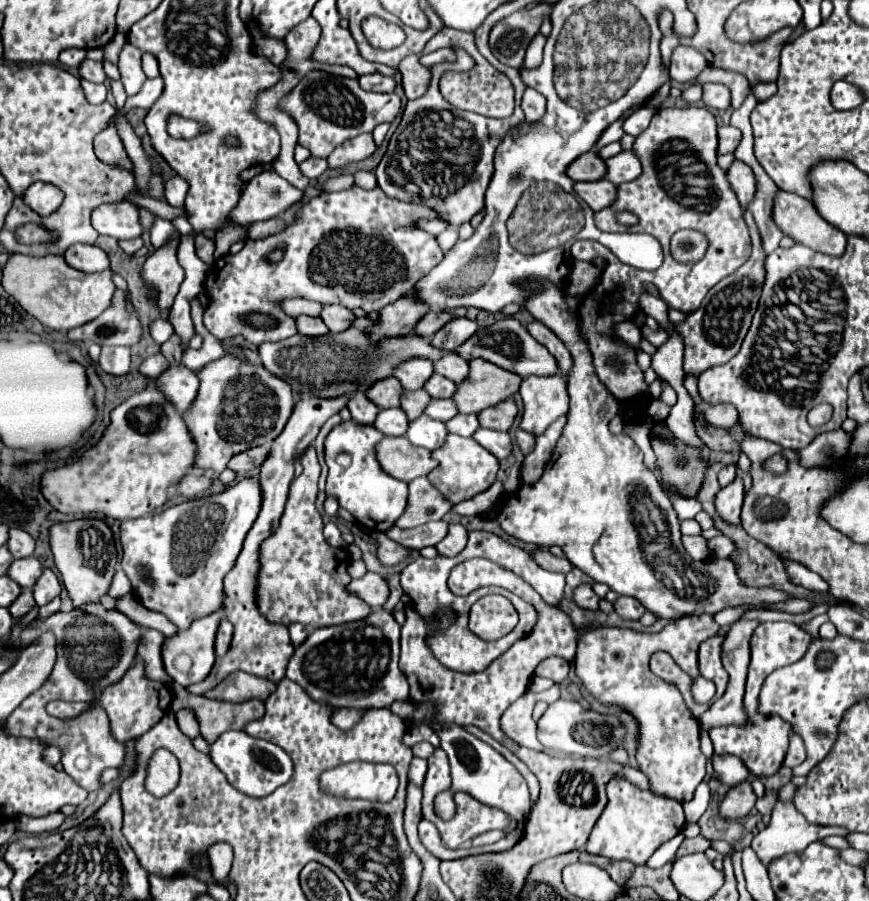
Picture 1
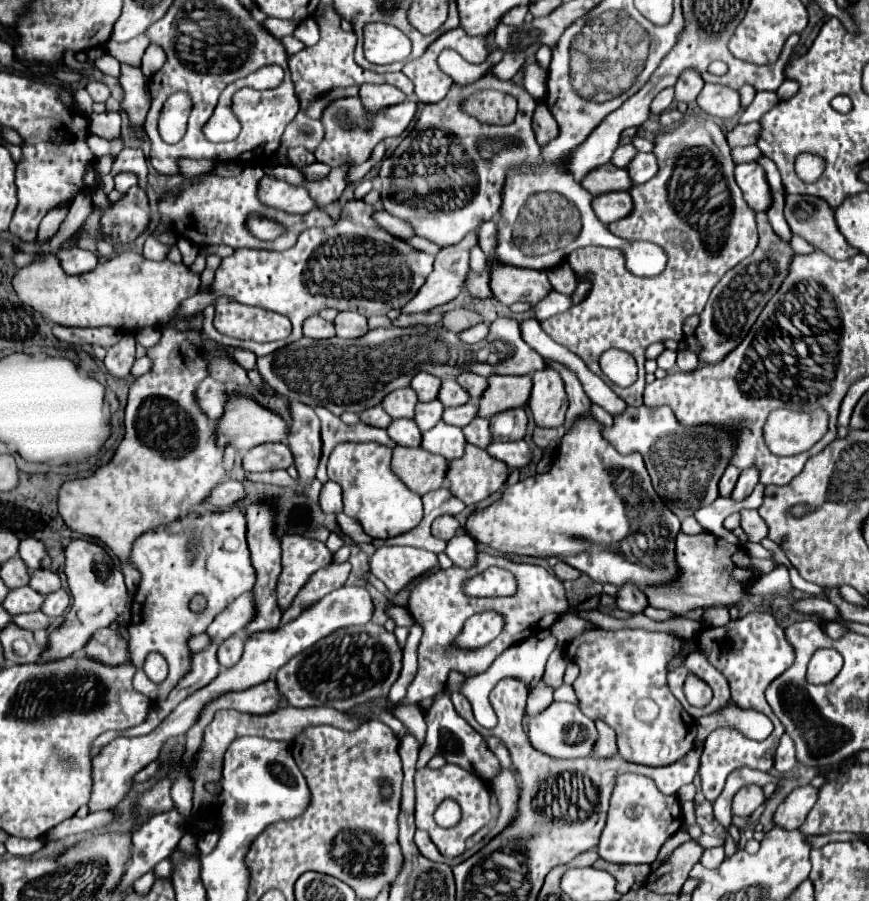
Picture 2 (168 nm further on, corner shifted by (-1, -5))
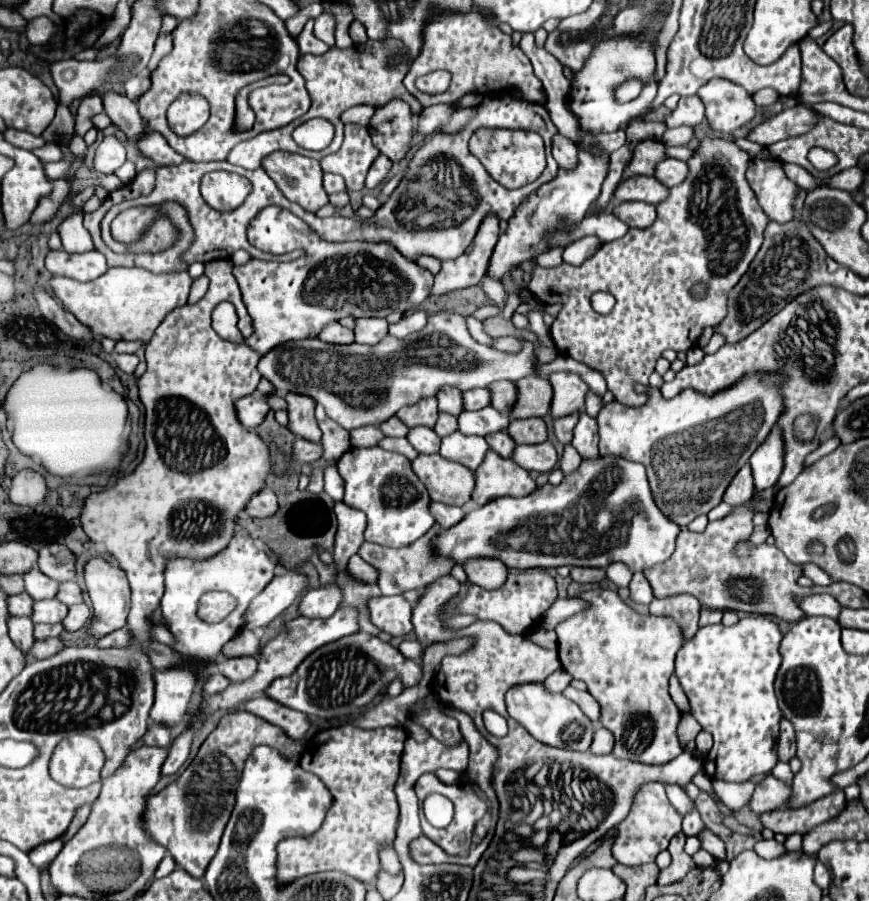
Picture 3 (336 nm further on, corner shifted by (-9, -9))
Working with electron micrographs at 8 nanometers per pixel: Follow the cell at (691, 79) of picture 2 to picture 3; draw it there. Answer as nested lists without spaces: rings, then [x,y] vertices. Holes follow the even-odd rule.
[[[686,96],[680,98],[676,110],[672,110],[664,122],[668,128],[676,128],[676,126],[698,126],[704,120],[704,104],[702,100],[698,100],[698,96]]]

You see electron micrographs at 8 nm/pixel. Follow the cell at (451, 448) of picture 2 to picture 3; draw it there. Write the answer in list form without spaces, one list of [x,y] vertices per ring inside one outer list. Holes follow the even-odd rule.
[[[454,432],[442,438],[440,454],[452,462],[464,464],[470,470],[476,470],[482,464],[488,448],[488,442],[480,436],[466,436],[462,432]]]

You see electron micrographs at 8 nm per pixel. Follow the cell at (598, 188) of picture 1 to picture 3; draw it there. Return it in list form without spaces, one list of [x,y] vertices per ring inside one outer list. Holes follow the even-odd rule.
[[[634,202],[634,204],[620,204],[614,214],[624,220],[630,228],[648,228],[656,220],[656,206],[646,202]]]

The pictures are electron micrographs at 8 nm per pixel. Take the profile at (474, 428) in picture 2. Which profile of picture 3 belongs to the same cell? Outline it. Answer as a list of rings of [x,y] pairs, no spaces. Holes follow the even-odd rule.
[[[496,432],[494,436],[488,436],[486,442],[488,442],[490,448],[492,448],[494,452],[498,452],[502,458],[512,458],[514,448],[516,448],[516,442],[510,438],[508,432]]]

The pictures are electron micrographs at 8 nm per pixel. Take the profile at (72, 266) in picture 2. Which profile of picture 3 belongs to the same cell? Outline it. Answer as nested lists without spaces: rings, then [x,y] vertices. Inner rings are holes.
[[[50,250],[46,256],[46,268],[54,276],[74,278],[78,282],[90,282],[108,270],[106,258],[94,250],[82,252],[82,254],[68,254],[64,250]]]

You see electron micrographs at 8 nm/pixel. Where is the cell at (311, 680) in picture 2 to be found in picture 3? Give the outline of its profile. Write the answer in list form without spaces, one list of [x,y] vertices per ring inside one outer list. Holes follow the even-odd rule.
[[[356,632],[314,650],[304,658],[292,676],[276,678],[264,690],[264,694],[278,704],[298,710],[310,718],[330,720],[358,712],[362,706],[372,702],[380,688],[390,684],[394,676],[400,676],[408,688],[416,686],[422,680],[422,662],[402,660],[402,654],[388,642],[382,642],[370,634]]]

